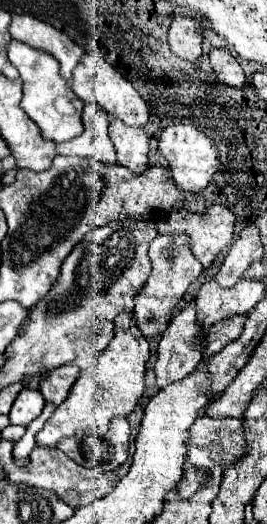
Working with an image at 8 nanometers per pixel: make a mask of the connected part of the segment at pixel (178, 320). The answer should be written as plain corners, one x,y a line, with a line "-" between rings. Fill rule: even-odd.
193,302
177,312
167,330
163,332
157,348
155,376
157,388
181,382
201,362
201,352
193,348
193,336
197,336
197,316
193,316

